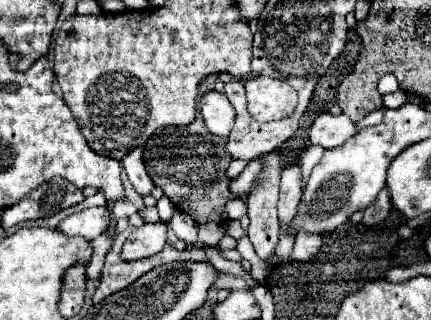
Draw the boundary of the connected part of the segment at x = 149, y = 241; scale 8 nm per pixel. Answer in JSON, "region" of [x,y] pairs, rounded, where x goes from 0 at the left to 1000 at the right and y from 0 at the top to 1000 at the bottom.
{"region":[[[364,691],[355,703],[332,703],[299,734],[299,747],[285,766],[281,803],[290,816],[350,803],[383,772],[383,753],[387,753],[387,703],[378,691]]]}

